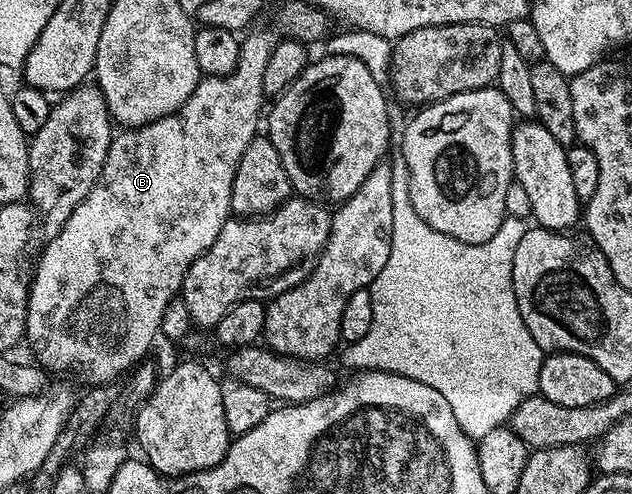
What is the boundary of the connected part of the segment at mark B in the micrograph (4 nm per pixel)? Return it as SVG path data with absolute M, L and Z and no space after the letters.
M251 28L241 38L242 50L232 72L225 73L222 77L203 76L196 89L192 91L190 98L175 113L169 113L167 117L161 117L147 125L141 125L139 129L126 129L119 137L117 134L111 140L108 159L104 159L102 174L92 187L92 191L88 191L86 198L80 203L80 207L76 207L76 211L72 211L72 215L68 215L68 223L64 223L62 230L45 242L46 250L43 251L42 258L38 261L38 270L34 273L34 281L32 277L28 285L30 302L26 308L25 335L25 340L30 341L30 349L34 352L35 358L33 357L33 360L43 370L49 371L51 369L54 373L83 373L91 386L104 385L114 383L114 380L121 373L124 373L123 375L129 374L147 356L145 353L149 351L154 336L157 338L162 328L164 307L168 307L172 298L179 296L182 281L186 272L189 271L190 264L206 249L210 248L212 243L216 243L216 235L220 235L220 227L224 227L224 223L232 217L230 212L232 179L236 167L240 163L240 155L244 155L244 147L248 147L248 143L252 143L252 139L260 129L260 118L264 113L264 105L262 109L262 100L264 100L262 76L264 75L264 67L268 67L268 55L272 55L276 40L275 34L269 28L267 28L268 30L258 28Z

